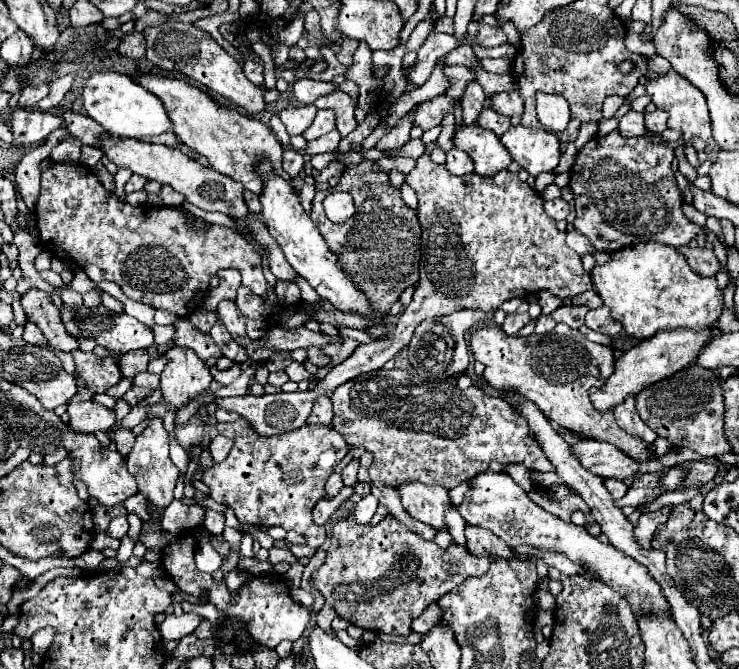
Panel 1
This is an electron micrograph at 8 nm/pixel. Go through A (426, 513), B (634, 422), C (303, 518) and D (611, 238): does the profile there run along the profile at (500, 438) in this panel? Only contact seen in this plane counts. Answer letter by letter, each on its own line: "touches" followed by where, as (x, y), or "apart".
A: touches (424, 484)
B: apart
C: touches (340, 435)
D: apart

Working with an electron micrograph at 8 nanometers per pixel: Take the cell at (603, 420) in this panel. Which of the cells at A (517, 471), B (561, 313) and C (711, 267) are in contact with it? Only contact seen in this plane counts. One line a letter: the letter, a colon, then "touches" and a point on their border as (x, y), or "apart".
A: apart
B: touches (568, 325)
C: apart

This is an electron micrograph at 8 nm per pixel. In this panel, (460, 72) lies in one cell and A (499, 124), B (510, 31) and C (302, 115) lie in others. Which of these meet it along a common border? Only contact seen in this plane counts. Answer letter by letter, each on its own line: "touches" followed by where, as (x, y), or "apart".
A: apart
B: apart
C: apart

